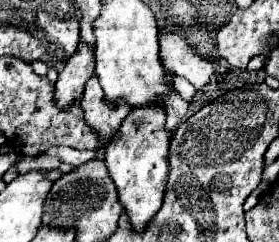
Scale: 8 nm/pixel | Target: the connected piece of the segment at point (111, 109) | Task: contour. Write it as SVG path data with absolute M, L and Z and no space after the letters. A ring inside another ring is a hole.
M96 74L86 82L84 96L80 102L82 102L82 110L84 110L84 118L86 118L88 126L92 126L102 136L100 150L104 150L104 146L110 142L114 130L118 130L118 126L130 112L130 106L126 106L126 102L118 102L118 104L106 102Z

